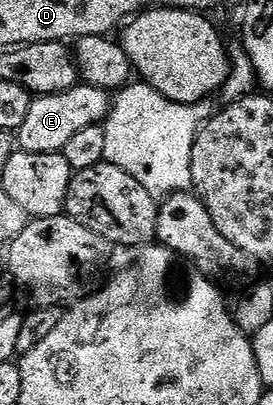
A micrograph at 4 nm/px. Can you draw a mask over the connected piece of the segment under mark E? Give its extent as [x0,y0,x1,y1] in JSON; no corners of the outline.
[16,83,112,153]

